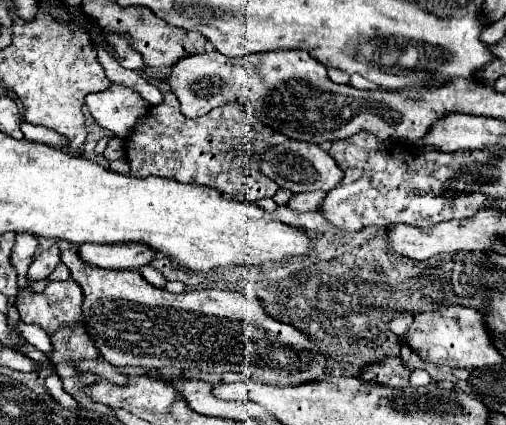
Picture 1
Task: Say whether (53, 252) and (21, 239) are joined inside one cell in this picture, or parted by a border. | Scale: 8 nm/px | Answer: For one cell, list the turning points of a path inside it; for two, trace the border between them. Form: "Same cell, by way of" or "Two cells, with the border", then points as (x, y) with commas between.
Two cells, with the border (27, 279), (29, 267), (33, 264), (33, 257), (35, 257), (37, 253)

